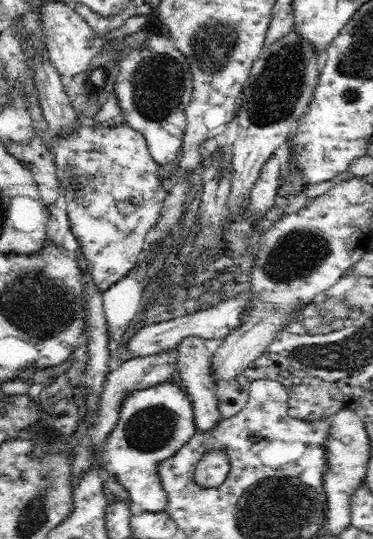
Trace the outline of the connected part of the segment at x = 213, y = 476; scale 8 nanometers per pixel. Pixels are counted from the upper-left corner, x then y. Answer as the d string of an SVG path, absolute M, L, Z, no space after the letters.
M212 448L198 462L195 481L202 488L216 488L227 479L230 473L230 459L225 450Z

